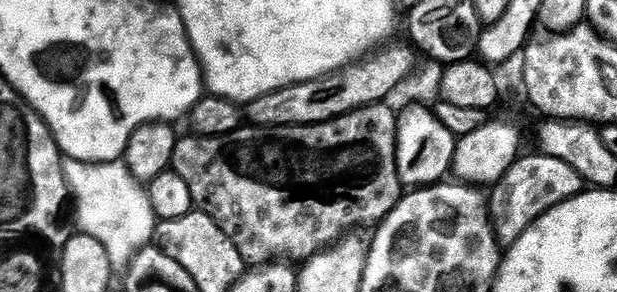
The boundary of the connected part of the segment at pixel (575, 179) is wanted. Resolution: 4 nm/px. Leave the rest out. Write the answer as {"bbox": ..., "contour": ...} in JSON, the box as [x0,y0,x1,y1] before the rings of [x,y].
{"bbox":[489,151,585,247],"contour":[[[538,151],[532,152],[532,157],[520,156],[505,171],[505,175],[490,190],[489,204],[491,206],[491,219],[495,226],[495,235],[499,238],[499,244],[510,247],[525,235],[525,231],[541,215],[553,211],[561,203],[573,199],[577,194],[584,192],[585,182],[569,163],[561,163],[561,159],[546,157]]]}

